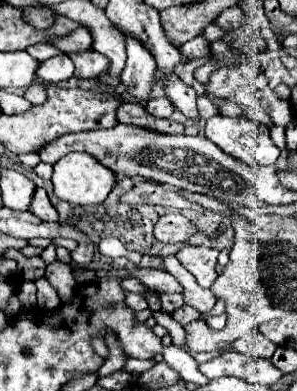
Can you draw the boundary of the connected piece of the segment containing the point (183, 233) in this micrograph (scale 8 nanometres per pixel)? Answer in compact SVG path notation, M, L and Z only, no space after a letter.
M165 214L155 224L155 238L161 242L185 242L195 232L199 230L181 214Z

